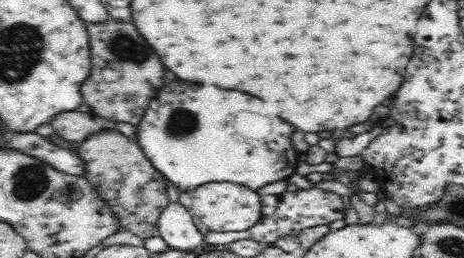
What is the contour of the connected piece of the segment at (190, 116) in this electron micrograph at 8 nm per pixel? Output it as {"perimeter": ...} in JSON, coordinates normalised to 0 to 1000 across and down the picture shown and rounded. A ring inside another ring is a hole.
{"perimeter":[[[364,314],[319,395],[289,539],[349,678],[407,748],[416,725],[459,702],[498,702],[554,736],[578,709],[629,690],[649,616],[623,547],[636,500],[601,453],[558,453],[554,376],[481,368],[468,345],[463,391],[455,360],[450,337],[425,322]]]}

